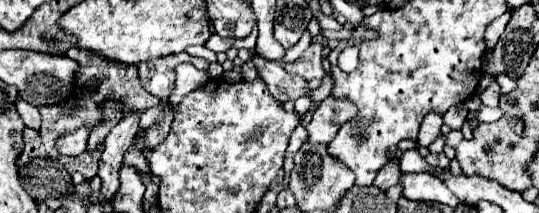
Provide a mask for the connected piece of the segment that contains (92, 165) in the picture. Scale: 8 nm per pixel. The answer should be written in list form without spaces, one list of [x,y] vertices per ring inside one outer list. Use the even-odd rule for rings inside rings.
[[[98,148],[94,154],[84,152],[78,158],[60,156],[60,160],[62,160],[62,164],[66,166],[68,172],[80,172],[80,174],[84,174],[86,180],[90,180],[90,178],[94,178],[98,174],[98,158],[100,158],[100,154],[102,154],[102,148]]]

